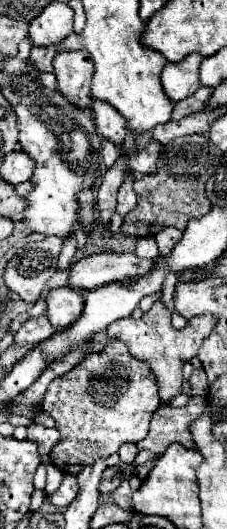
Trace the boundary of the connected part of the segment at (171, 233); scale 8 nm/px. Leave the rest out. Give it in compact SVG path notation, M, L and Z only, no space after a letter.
M164 228L156 234L156 242L158 242L158 248L160 248L160 254L170 254L172 252L172 246L180 240L180 230L176 228Z

